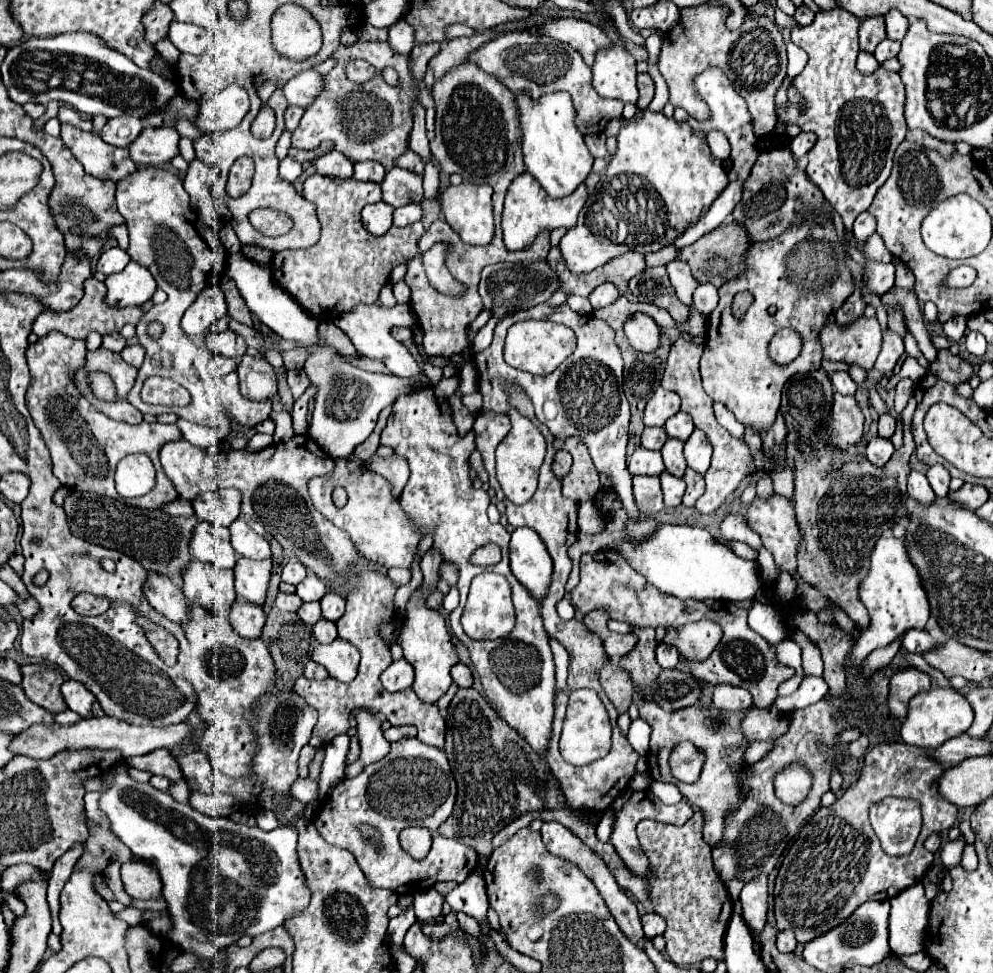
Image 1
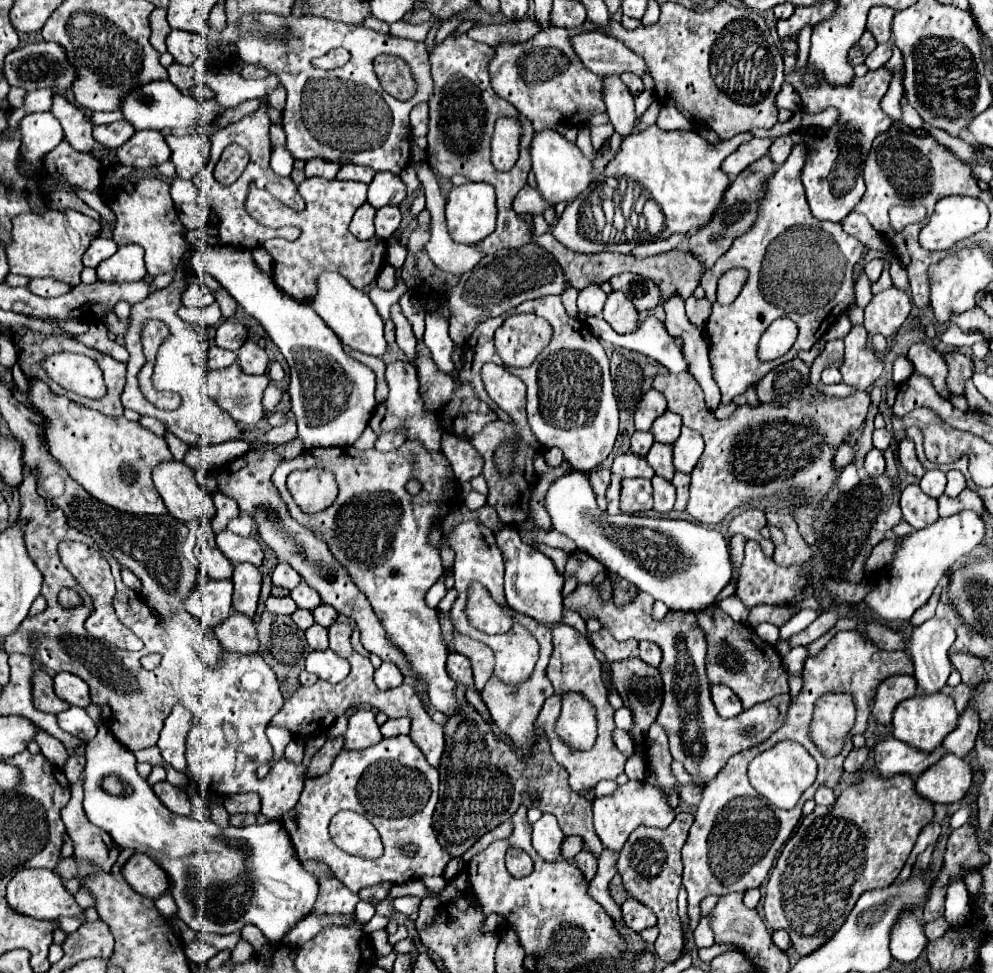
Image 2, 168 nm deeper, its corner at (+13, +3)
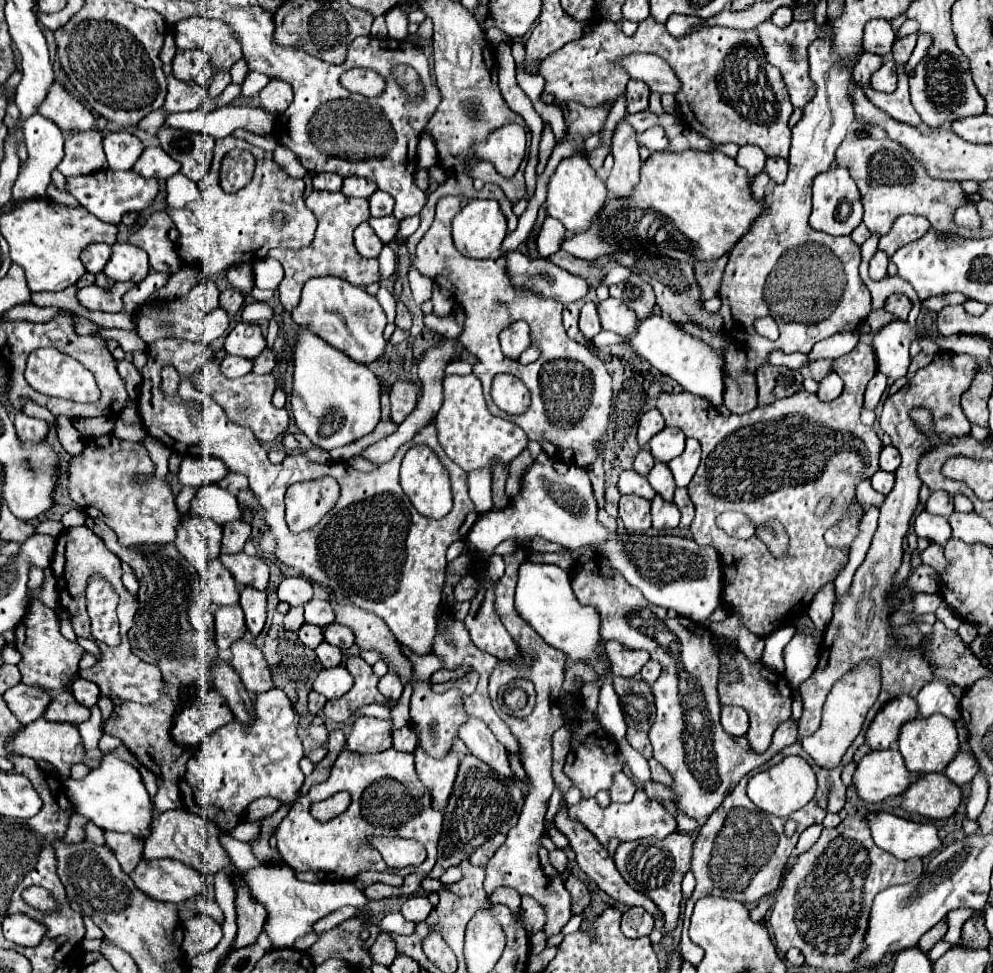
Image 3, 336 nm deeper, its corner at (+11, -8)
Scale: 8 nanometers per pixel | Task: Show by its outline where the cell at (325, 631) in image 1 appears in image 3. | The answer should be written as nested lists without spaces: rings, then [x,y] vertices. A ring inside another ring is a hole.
[[[322,643],[322,645],[316,649],[316,653],[318,653],[318,659],[322,661],[322,665],[324,665],[326,669],[338,667],[338,665],[342,663],[342,659],[344,659],[342,649],[338,649],[338,647],[330,645],[330,643]]]

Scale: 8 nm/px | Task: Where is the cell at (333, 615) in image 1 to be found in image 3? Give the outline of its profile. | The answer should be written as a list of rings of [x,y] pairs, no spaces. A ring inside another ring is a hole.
[[[330,623],[328,627],[324,627],[324,637],[330,645],[340,647],[342,651],[348,651],[350,647],[354,647],[354,633],[340,623]]]

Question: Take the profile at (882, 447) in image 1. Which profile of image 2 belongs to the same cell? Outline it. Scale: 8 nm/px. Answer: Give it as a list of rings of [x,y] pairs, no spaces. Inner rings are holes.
[[[872,448],[864,458],[864,468],[868,474],[882,474],[884,472],[884,456],[878,448]]]

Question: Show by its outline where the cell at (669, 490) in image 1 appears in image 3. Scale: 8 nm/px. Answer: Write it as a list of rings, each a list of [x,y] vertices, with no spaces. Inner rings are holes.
[[[660,495],[652,499],[652,527],[654,529],[676,529],[680,523],[680,511],[674,503],[664,501]]]

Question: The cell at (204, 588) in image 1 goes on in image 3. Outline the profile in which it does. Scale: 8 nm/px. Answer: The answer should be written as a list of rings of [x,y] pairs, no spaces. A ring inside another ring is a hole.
[[[240,605],[220,607],[214,617],[216,623],[216,645],[218,649],[230,649],[230,645],[246,635],[244,613]]]

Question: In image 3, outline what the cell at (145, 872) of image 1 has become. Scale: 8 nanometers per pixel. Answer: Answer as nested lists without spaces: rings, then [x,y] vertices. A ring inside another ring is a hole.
[[[174,859],[142,861],[130,877],[138,889],[158,901],[182,903],[206,891],[206,877]]]

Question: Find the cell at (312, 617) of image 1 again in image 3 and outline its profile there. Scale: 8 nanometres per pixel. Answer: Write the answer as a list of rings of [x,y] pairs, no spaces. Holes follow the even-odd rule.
[[[304,623],[304,625],[300,627],[298,635],[300,635],[300,641],[302,641],[304,645],[312,647],[312,649],[316,649],[316,647],[324,641],[324,631],[322,631],[320,627],[316,627],[316,625],[310,625],[310,623]]]

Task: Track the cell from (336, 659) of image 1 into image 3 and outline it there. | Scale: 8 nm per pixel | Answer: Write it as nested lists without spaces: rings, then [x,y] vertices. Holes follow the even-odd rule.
[[[338,665],[334,669],[322,669],[320,675],[314,681],[314,691],[324,695],[326,699],[336,699],[342,697],[344,693],[348,693],[352,689],[352,675],[348,673],[346,667]]]

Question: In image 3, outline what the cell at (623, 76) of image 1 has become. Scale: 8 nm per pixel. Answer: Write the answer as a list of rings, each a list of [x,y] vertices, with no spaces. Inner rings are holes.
[[[620,121],[616,125],[612,137],[612,155],[614,155],[614,167],[610,177],[606,179],[606,187],[610,191],[610,197],[628,199],[634,193],[634,187],[638,185],[638,173],[642,161],[636,143],[636,131],[626,121]]]

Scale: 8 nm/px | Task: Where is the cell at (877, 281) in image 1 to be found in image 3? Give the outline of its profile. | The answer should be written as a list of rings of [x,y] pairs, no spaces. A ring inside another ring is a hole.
[[[876,251],[874,253],[874,257],[870,259],[870,277],[872,279],[884,279],[886,277],[886,267],[888,267],[888,263],[890,263],[890,257],[884,253],[884,251]]]

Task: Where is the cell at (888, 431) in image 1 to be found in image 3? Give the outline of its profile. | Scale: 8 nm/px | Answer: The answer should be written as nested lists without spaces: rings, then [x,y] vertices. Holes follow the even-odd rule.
[[[892,445],[884,447],[884,451],[882,451],[882,455],[880,455],[880,469],[894,473],[894,471],[898,469],[898,465],[900,465],[900,455],[898,455],[898,451],[896,451]]]

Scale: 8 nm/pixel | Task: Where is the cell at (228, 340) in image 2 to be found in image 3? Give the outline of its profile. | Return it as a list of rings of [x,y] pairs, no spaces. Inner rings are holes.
[[[238,323],[228,333],[224,349],[230,355],[254,359],[266,349],[266,339],[264,339],[258,323]]]

